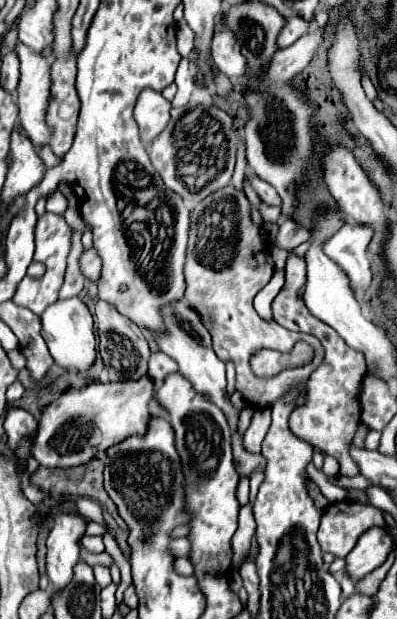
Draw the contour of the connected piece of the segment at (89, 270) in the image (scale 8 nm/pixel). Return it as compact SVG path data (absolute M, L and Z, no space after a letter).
M93 248L91 250L85 250L83 256L81 256L81 272L83 272L83 276L87 276L93 282L97 282L99 270L101 270L101 260L99 260L97 252Z

